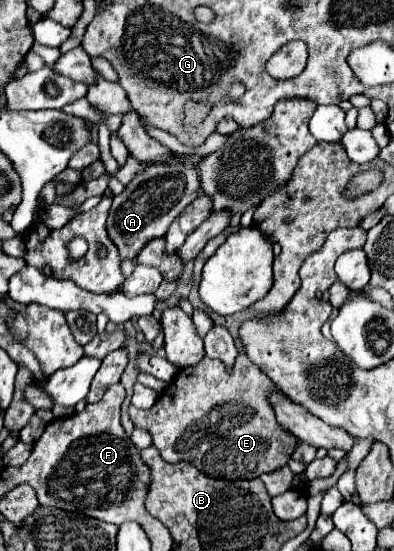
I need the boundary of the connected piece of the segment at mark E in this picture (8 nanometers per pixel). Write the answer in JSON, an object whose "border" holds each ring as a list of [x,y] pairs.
{"border":[[[243,352],[231,370],[219,360],[203,358],[195,366],[181,368],[149,410],[131,408],[131,420],[151,434],[153,446],[167,462],[187,460],[211,478],[253,478],[285,466],[299,442],[275,420],[269,402],[273,392],[277,386]]]}

